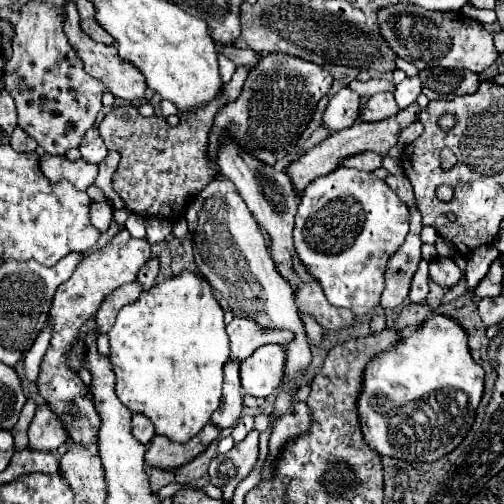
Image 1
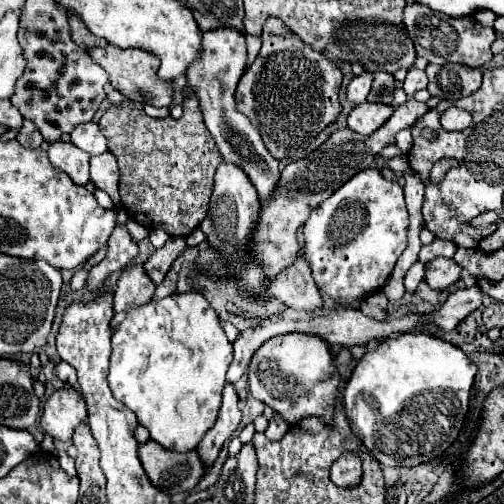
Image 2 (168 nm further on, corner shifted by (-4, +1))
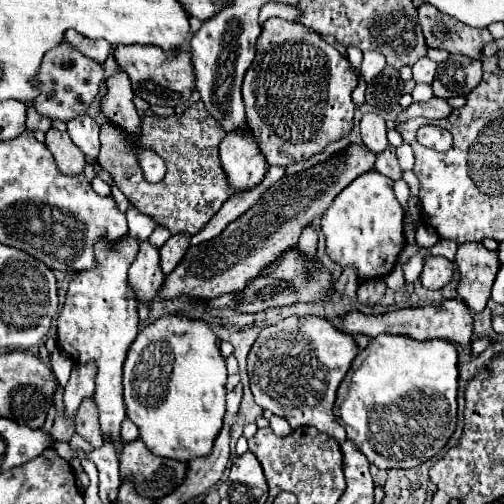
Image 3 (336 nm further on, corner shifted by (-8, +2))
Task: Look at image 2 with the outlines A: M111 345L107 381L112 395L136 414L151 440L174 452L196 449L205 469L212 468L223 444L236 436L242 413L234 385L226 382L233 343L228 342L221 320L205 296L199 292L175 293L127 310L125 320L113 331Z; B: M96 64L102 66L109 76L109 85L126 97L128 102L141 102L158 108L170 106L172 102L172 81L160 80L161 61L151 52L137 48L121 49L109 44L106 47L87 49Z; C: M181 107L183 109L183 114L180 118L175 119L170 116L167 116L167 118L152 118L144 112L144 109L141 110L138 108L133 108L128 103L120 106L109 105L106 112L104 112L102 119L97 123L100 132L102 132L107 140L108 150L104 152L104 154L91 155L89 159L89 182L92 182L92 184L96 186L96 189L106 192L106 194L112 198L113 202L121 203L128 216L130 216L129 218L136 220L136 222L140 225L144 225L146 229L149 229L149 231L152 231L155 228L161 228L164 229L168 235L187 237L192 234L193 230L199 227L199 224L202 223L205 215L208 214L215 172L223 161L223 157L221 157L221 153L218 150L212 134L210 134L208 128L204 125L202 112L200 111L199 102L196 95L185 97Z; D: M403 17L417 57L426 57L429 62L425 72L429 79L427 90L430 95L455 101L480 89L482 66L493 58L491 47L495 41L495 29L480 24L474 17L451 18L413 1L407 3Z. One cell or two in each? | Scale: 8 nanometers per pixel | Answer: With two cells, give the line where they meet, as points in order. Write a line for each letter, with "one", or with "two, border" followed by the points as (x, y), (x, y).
A: two, border (227, 383), (221, 393), (221, 403), (217, 417), (199, 439), (196, 448)
B: one
C: two, border (106, 151), (112, 154), (117, 164), (118, 194), (121, 202)
D: two, border (429, 63), (459, 62), (481, 70)

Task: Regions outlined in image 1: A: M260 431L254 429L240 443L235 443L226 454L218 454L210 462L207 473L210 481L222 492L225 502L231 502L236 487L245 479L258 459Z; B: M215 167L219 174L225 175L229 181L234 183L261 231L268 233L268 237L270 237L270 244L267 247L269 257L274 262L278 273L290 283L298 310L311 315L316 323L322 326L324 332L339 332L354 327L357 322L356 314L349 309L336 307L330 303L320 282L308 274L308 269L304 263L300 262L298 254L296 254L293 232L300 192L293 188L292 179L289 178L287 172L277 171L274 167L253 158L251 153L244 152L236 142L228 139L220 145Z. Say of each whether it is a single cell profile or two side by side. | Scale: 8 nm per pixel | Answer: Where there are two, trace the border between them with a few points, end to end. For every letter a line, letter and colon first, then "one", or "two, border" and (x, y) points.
A: one
B: one

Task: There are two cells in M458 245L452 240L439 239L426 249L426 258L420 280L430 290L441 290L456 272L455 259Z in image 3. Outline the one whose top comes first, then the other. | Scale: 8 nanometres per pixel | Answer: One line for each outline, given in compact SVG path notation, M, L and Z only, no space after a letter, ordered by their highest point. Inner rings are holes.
M439 239L436 244L426 249L426 256L441 256L453 261L456 256L458 245L452 240Z
M426 256L420 280L430 290L441 290L456 272L455 262L441 256Z

